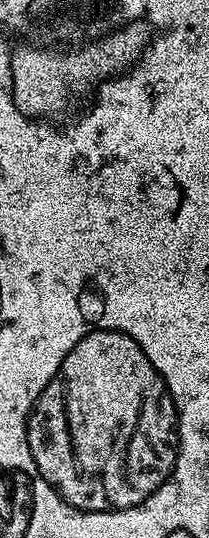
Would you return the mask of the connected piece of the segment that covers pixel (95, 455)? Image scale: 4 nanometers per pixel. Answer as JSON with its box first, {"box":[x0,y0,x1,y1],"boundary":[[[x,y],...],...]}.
{"box":[26,329,178,510],"boundary":[[[96,329],[84,335],[76,348],[72,348],[72,352],[64,356],[60,368],[56,368],[56,376],[52,376],[44,392],[40,392],[40,396],[34,401],[30,419],[26,421],[26,439],[32,452],[32,460],[36,460],[38,475],[48,480],[50,487],[68,504],[72,504],[77,510],[123,510],[148,500],[148,496],[152,496],[152,492],[156,492],[156,488],[160,488],[160,484],[164,484],[166,477],[174,470],[178,459],[178,409],[174,407],[174,401],[160,372],[156,372],[152,360],[144,356],[136,340],[118,330]]]}

